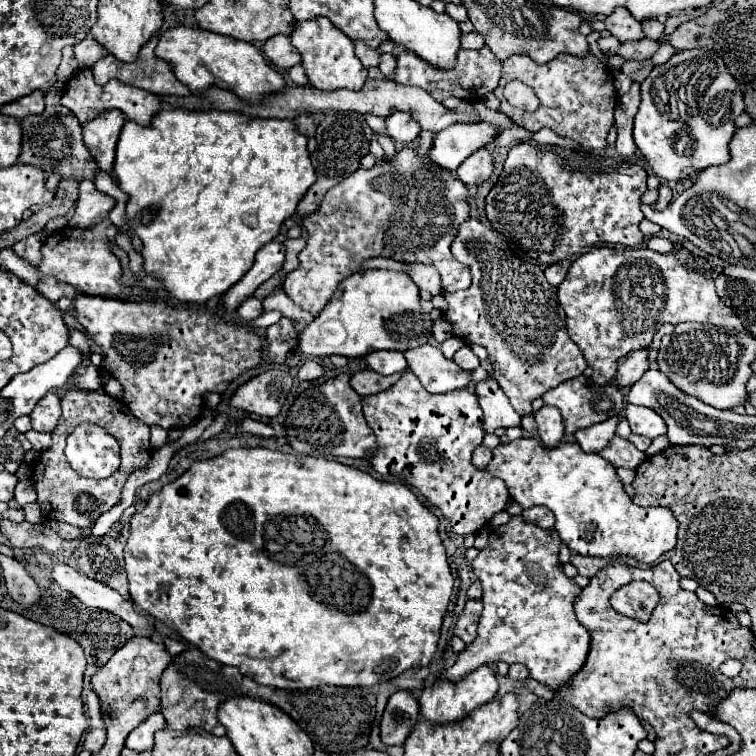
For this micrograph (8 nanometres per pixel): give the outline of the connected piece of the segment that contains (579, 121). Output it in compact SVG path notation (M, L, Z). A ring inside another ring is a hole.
M591 52L585 56L571 56L571 54L559 54L557 58L549 60L547 64L539 66L529 56L509 56L503 60L503 76L495 90L495 96L501 100L501 112L509 116L517 126L527 128L529 132L539 132L541 128L551 128L559 136L569 136L583 144L585 150L603 150L605 138L609 128L613 126L613 110L617 106L617 92L613 86L613 74L607 70L607 66L595 58ZM519 80L527 86L531 86L539 98L539 108L535 112L513 108L503 98L503 88L507 82Z

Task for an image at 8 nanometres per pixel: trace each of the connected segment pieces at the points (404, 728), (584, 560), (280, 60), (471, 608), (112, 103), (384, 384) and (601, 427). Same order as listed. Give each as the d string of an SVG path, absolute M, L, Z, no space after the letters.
M399 690L389 698L381 720L381 740L387 746L403 744L411 728L419 722L419 700L409 690Z
M575 554L571 558L571 564L577 568L577 572L581 576L587 576L587 578L593 578L599 568L605 568L609 564L609 558L595 558L595 556L581 556L581 554Z
M283 34L269 38L263 46L263 52L281 70L289 70L301 62L301 54L291 46L289 36L283 36Z
M467 600L463 612L457 618L457 624L453 626L453 634L459 636L465 644L471 644L477 636L477 624L481 618L483 602L481 600Z
M89 68L79 70L79 72L69 80L69 84L67 84L67 88L65 88L65 94L63 94L63 98L61 98L61 104L63 104L65 108L69 108L69 110L79 118L81 124L93 120L97 114L101 114L103 110L111 110L111 108L121 110L121 112L127 116L127 120L133 120L133 122L137 122L137 124L149 124L151 118L153 118L153 114L159 112L159 108L161 108L159 96L155 96L155 94L151 94L151 92L147 92L147 90L139 90L139 88L135 88L135 86L127 86L127 84L119 82L119 80L109 80L105 86L95 84L93 74L91 74Z
M361 370L361 372L355 372L351 376L351 388L359 396L373 396L373 394L379 394L379 392L387 390L397 380L399 380L399 374L383 376L383 374L377 374L373 370Z
M619 416L605 420L603 424L593 424L591 428L581 428L579 432L573 434L573 438L583 452L601 452L615 436L617 422L619 422Z

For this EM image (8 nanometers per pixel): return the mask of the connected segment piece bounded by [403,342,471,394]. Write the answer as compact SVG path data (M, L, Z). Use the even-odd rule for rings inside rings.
M423 344L403 352L407 368L419 378L423 388L431 394L465 388L471 384L469 372L457 368L453 360L447 360L435 344Z

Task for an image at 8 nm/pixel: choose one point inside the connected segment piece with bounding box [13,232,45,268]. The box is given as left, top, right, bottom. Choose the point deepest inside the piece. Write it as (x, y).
(30, 250)

